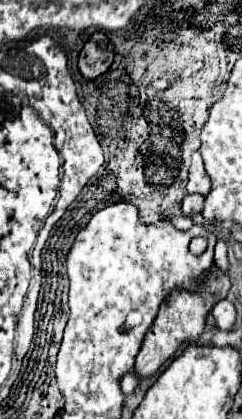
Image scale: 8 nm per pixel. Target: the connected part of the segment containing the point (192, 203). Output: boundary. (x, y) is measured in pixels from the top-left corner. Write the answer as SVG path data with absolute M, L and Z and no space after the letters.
M186 195L182 199L182 215L186 215L186 217L202 213L202 207L204 207L204 197L202 195Z

